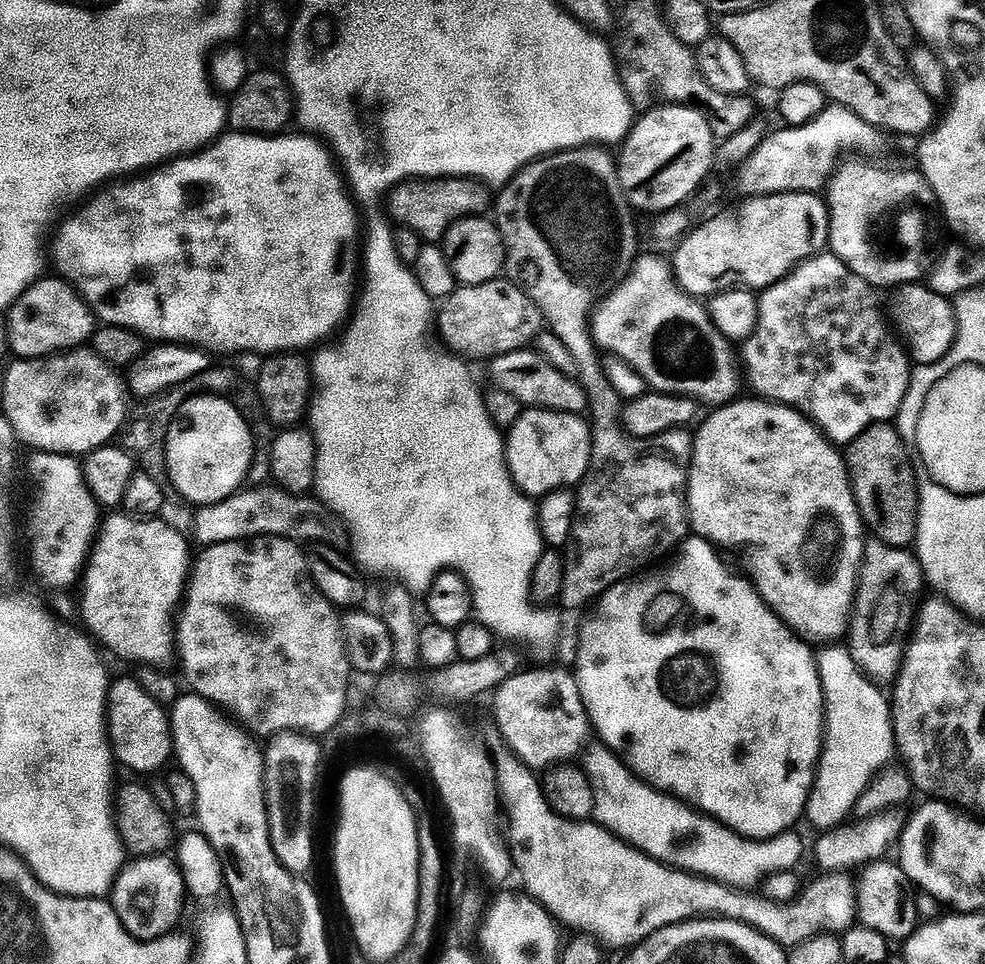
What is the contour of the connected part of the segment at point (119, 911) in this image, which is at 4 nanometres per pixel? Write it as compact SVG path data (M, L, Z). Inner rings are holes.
M143 857L132 863L121 869L116 884L121 894L113 903L113 915L129 936L147 942L177 927L186 889L177 865L169 857Z

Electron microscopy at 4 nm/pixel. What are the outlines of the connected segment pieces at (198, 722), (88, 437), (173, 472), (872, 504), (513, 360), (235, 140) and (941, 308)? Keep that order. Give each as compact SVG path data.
M181 695L171 705L170 729L175 759L180 759L196 791L199 831L209 840L210 846L240 852L238 856L242 856L246 862L252 862L252 852L268 852L272 847L272 839L268 837L261 745L259 748L255 744L257 741L221 709L201 696L187 695Z
M77 346L55 356L38 360L17 359L4 376L4 408L2 415L16 432L17 441L26 443L36 452L57 452L59 456L83 458L89 452L111 445L128 416L129 389L119 371L107 364L91 347Z
M207 394L208 396L196 396L193 398L185 399L184 403L180 405L180 411L176 413L174 419L171 421L172 425L167 425L166 435L164 438L164 446L162 449L163 463L168 463L168 476L172 479L172 484L189 500L193 506L203 506L222 502L228 496L234 495L238 489L243 485L243 480L248 476L248 467L252 464L252 428L249 421L242 415L231 402L225 400L222 396L215 394Z
M888 422L872 424L861 436L854 438L851 444L847 445L846 463L848 478L852 481L852 493L865 529L888 547L911 549L916 542L916 523L920 517L920 489L916 486L914 457L908 445L904 443L899 427Z
M521 350L506 352L501 356L491 357L487 365L488 372L497 389L514 398L518 398L521 406L528 408L549 408L552 412L583 413L588 408L589 396L584 392L584 386L573 377L562 374L557 368L545 360L536 350Z
M251 134L228 135L217 139L203 150L181 155L165 163L159 170L145 171L129 179L132 180L129 184L113 183L108 186L113 188L98 193L77 216L64 220L62 227L67 232L72 232L72 240L68 240L68 244L58 244L55 249L56 268L61 272L57 273L71 281L84 303L104 324L129 328L152 342L171 342L181 346L195 346L201 350L217 348L220 352L264 352L263 354L304 350L300 348L307 344L319 345L319 340L330 335L340 319L341 322L345 319L354 302L352 264L344 260L344 255L347 254L348 243L356 232L356 212L352 209L353 201L334 163L333 153L308 134L277 134L271 138Z
M910 282L899 285L890 295L888 316L897 335L906 345L911 361L917 365L936 364L948 353L956 339L957 323L953 303L925 285Z

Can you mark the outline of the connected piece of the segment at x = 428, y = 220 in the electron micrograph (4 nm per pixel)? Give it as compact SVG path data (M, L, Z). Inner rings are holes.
M416 178L396 185L387 197L391 219L401 228L409 228L425 242L443 241L448 228L467 216L479 216L490 208L489 189L478 180L467 178ZM392 196L392 197L391 197ZM392 211L392 212L391 212ZM396 220L397 221L396 221Z

